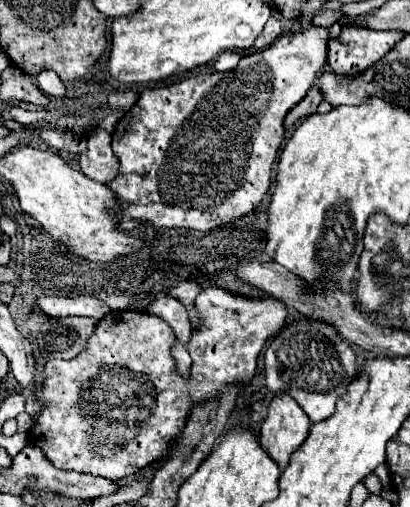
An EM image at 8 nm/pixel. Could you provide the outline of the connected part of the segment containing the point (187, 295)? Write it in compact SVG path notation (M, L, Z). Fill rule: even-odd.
M191 280L191 282L179 282L175 288L173 288L173 294L185 304L191 326L197 328L197 312L194 309L194 301L197 298L197 294L201 292L201 286Z

